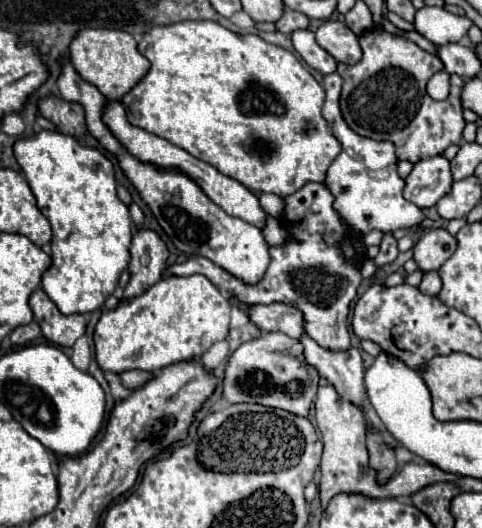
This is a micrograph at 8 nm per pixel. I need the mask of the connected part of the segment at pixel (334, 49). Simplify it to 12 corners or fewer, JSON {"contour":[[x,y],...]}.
{"contour":[[324,21],[316,41],[338,63],[362,57],[358,37],[340,21]]}

